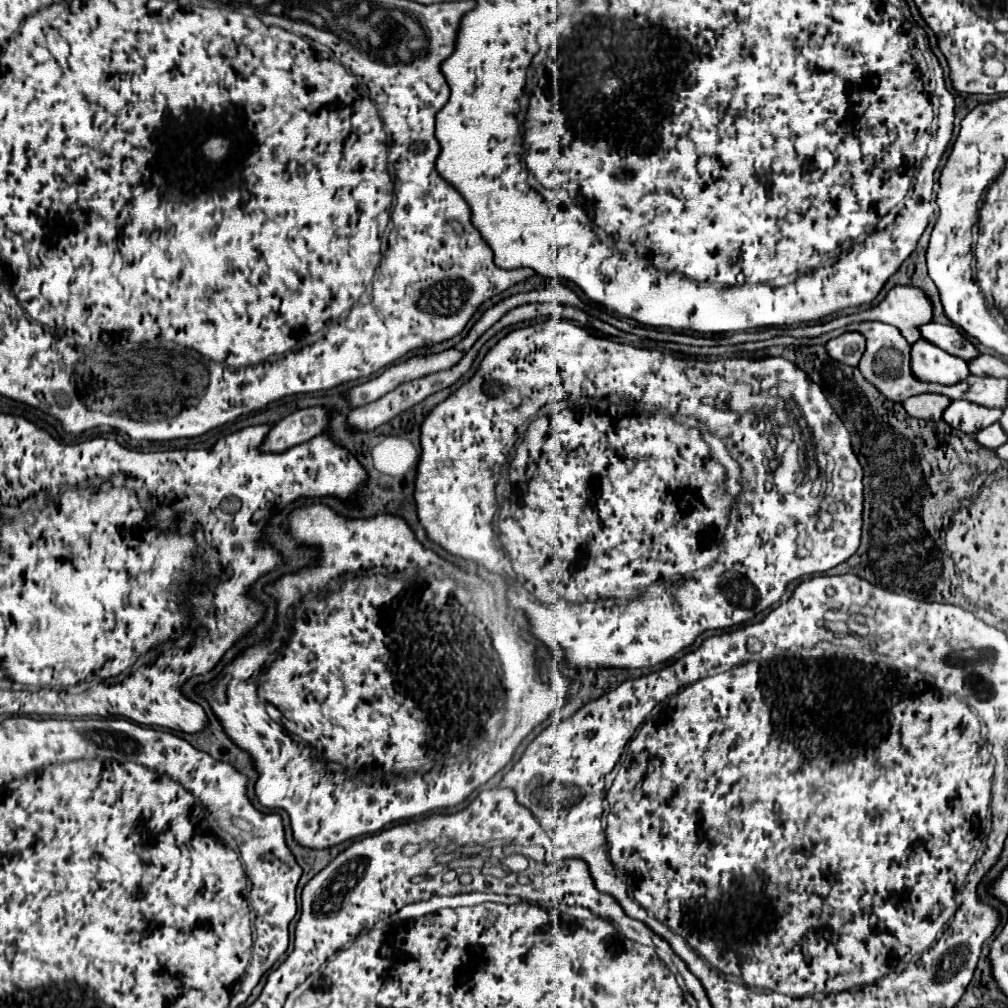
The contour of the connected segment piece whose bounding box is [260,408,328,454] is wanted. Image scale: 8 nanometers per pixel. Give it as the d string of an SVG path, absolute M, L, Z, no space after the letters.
M304 408L274 424L260 444L262 452L280 454L296 444L308 442L310 438L322 434L328 424L326 408Z

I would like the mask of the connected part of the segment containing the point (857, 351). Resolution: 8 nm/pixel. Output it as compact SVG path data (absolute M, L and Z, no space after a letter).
M844 332L832 340L826 342L826 352L842 362L842 364L848 364L848 366L858 366L862 354L864 354L864 336L858 334L858 332Z

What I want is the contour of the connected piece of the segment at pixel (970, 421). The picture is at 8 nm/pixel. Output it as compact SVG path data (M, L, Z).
M952 400L952 404L944 410L942 420L956 430L962 430L966 434L974 434L974 432L998 422L1000 416L1002 416L1000 408L984 408L980 404Z

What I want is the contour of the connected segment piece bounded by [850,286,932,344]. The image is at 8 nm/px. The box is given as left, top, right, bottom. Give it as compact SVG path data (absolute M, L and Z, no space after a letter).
M894 286L880 304L850 316L850 322L860 320L876 320L896 326L908 344L914 344L920 338L918 326L932 320L932 304L918 288Z

